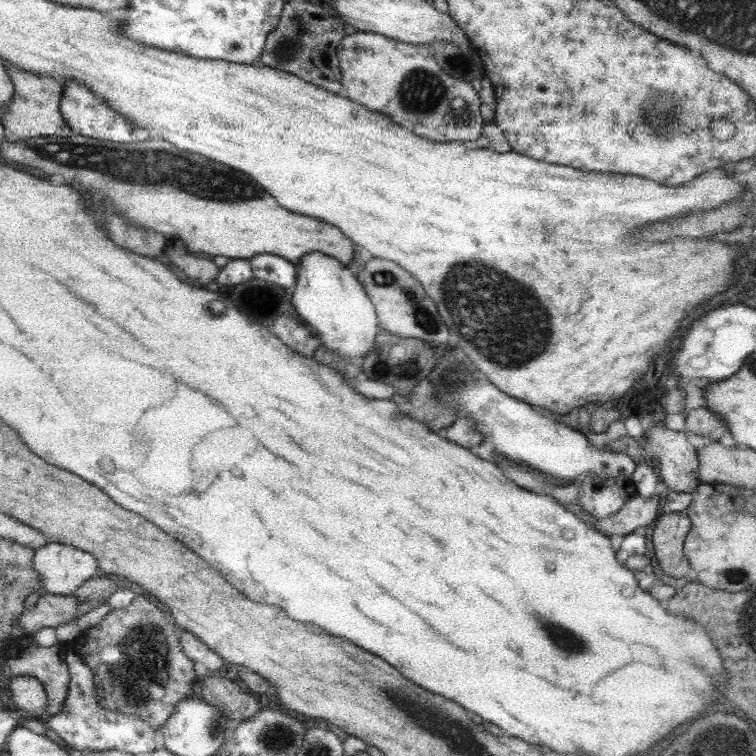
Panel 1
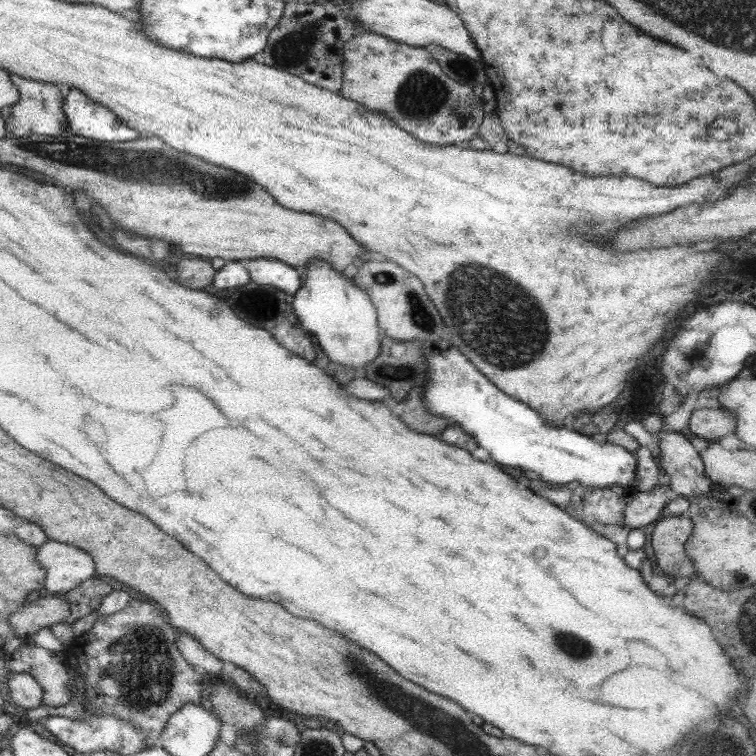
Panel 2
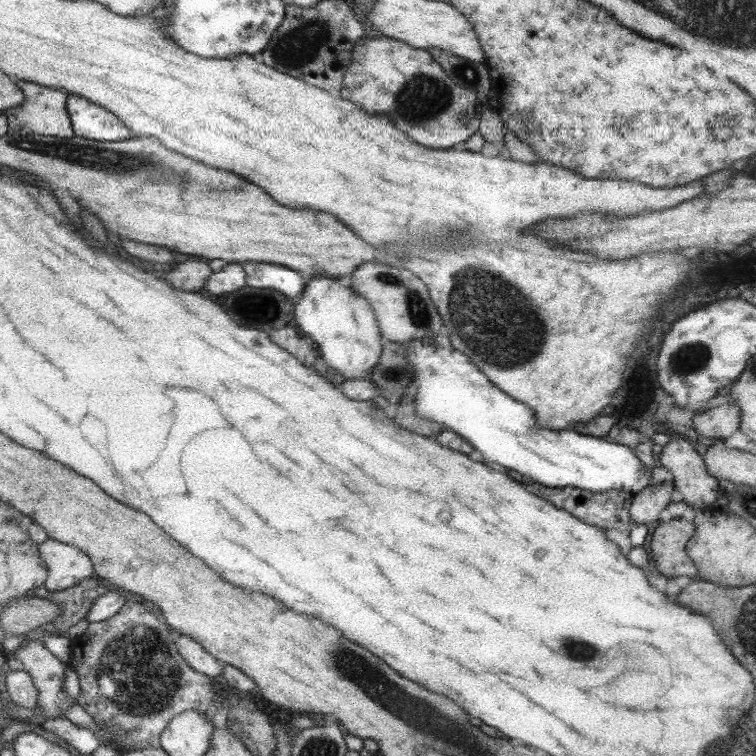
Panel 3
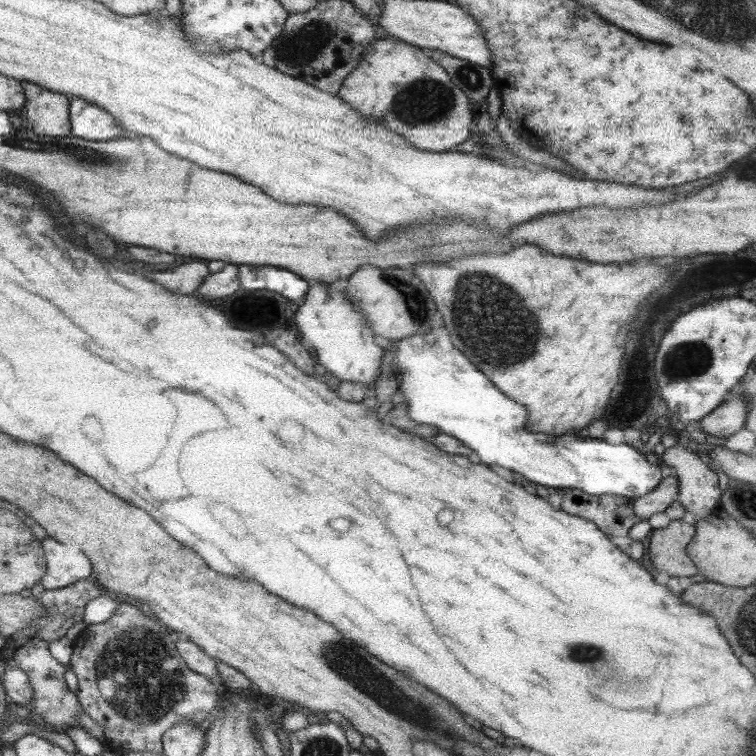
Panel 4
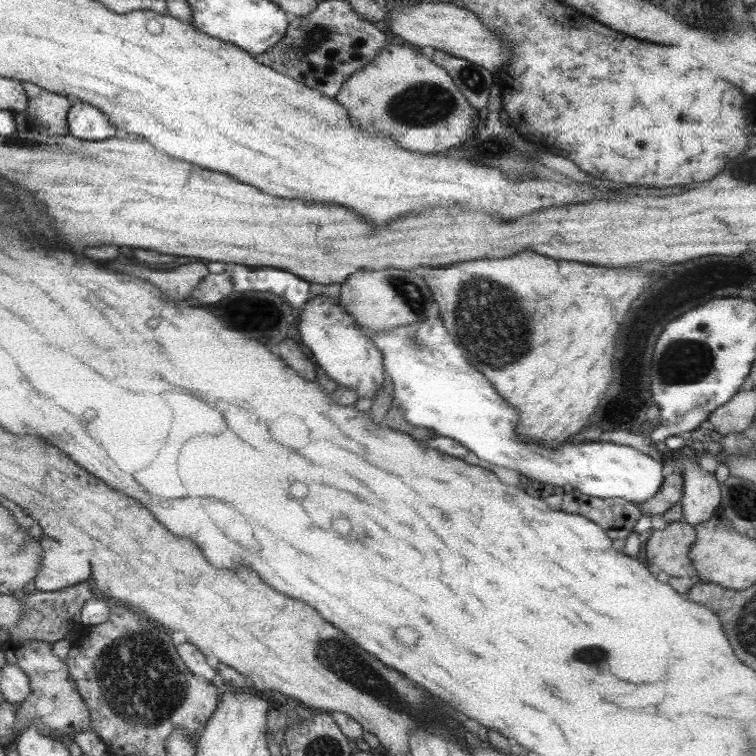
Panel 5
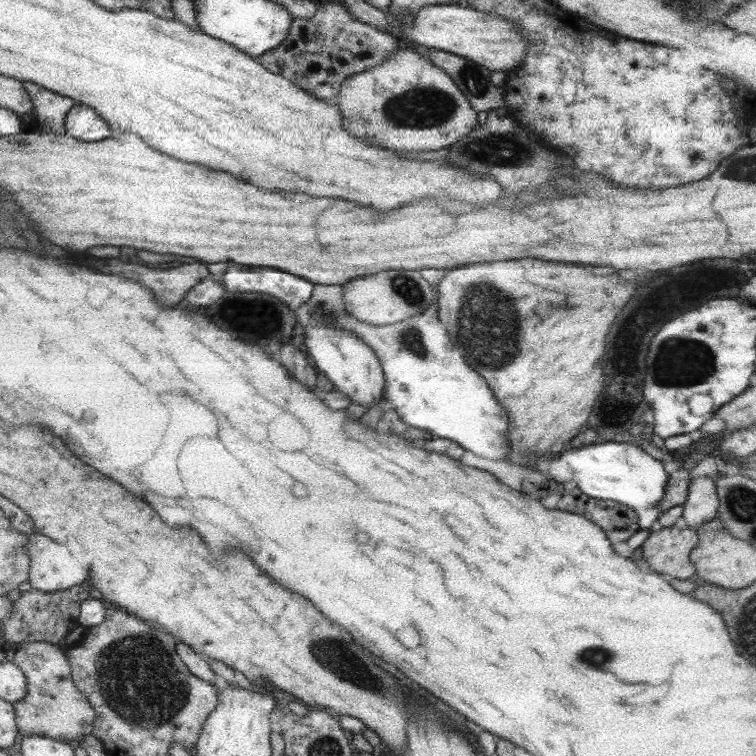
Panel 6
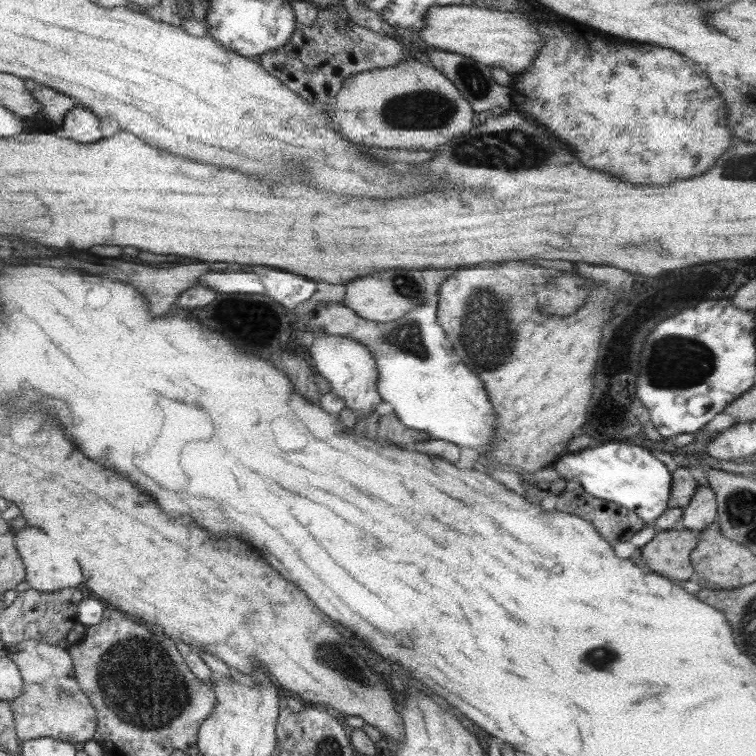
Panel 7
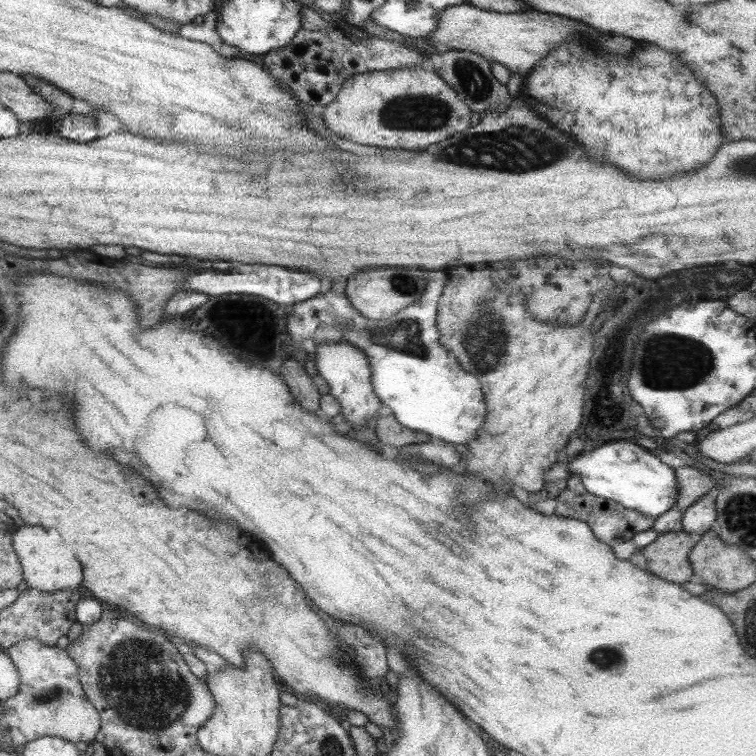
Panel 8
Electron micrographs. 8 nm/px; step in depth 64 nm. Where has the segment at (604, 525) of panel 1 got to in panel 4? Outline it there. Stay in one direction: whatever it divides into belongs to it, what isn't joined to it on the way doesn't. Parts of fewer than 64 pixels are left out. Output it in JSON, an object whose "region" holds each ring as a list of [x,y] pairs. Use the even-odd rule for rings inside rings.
{"region":[[[664,477],[655,489],[632,501],[632,514],[635,515],[638,521],[648,520],[654,514],[667,509],[672,504],[675,494],[678,494],[676,477]]]}

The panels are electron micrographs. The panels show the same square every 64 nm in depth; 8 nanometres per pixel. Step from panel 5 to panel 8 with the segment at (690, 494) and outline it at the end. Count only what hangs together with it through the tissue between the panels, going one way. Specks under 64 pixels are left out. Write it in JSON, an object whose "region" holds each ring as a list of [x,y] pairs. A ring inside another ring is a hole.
{"region":[[[703,493],[690,507],[682,511],[682,530],[698,537],[716,520],[715,493]]]}

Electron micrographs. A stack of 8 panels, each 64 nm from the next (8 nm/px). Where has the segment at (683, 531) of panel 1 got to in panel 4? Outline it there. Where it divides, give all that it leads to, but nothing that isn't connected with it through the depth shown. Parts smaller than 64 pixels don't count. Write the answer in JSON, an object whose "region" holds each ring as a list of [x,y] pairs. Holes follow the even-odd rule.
{"region":[[[672,520],[665,528],[654,529],[649,538],[649,560],[657,571],[663,570],[669,577],[689,576],[697,580],[696,565],[688,557],[687,546],[695,533],[695,526],[681,520]]]}

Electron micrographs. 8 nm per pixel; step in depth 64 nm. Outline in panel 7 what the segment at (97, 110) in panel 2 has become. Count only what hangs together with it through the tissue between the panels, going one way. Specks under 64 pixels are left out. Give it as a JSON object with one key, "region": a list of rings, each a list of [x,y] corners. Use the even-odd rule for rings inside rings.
{"region":[[[76,106],[65,117],[63,132],[67,138],[89,144],[99,142],[101,136],[101,120],[92,109]]]}

